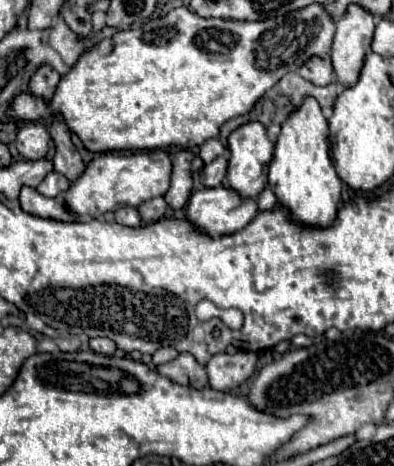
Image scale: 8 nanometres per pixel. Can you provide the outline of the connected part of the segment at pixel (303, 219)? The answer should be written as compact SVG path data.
M306 96L302 106L290 112L288 118L282 122L282 130L274 148L274 158L270 162L268 184L278 196L278 202L290 210L296 222L310 226L330 226L334 222L342 192L342 180L334 170L328 124L316 98Z

